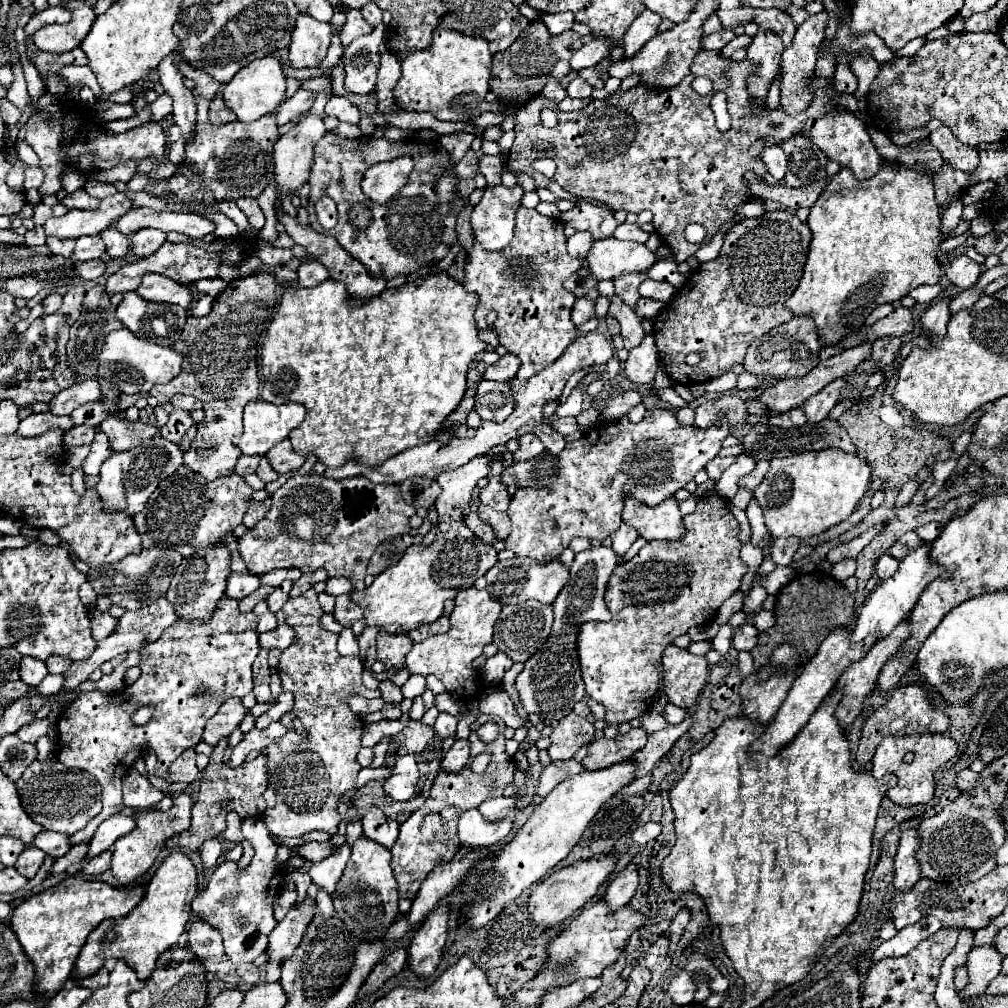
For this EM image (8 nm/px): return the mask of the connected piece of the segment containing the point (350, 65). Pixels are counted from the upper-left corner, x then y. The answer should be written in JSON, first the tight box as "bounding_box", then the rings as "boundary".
{"bounding_box":[344,24,386,94],"boundary":[[[386,24],[374,28],[372,34],[356,38],[344,50],[344,70],[346,88],[354,94],[370,94],[376,86],[376,72],[380,68],[378,46],[386,40]]]}

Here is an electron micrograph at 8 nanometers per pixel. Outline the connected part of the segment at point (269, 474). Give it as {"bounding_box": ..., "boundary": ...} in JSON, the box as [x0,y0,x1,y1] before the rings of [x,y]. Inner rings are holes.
{"bounding_box":[256,456,278,484],"boundary":[[[266,456],[260,460],[260,464],[258,464],[258,468],[256,468],[256,474],[258,474],[258,478],[260,478],[262,482],[266,482],[266,484],[278,478],[276,472],[270,468],[270,462],[266,460]]]}

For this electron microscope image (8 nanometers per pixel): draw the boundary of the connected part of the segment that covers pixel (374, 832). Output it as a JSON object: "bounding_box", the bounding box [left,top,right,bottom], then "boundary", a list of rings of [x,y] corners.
{"bounding_box":[362,808,398,848],"boundary":[[[370,808],[370,812],[362,818],[362,826],[368,840],[374,840],[386,848],[392,848],[398,838],[398,822],[384,818],[378,808]]]}

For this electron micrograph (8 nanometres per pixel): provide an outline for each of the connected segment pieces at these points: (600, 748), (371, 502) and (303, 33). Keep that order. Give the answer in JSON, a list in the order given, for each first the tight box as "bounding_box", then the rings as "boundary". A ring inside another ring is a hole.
[{"bounding_box":[582,728,648,770],"boundary":[[[632,728],[628,734],[616,736],[610,742],[608,738],[594,740],[594,744],[588,746],[588,756],[582,760],[582,764],[586,770],[602,770],[628,760],[634,752],[646,746],[646,736],[648,734],[644,732],[644,728]]]},{"bounding_box":[238,474,416,590],"boundary":[[[294,474],[270,496],[270,500],[272,506],[268,514],[242,538],[238,538],[238,552],[250,572],[266,574],[274,568],[298,568],[300,572],[314,572],[324,568],[330,578],[348,578],[356,590],[366,588],[366,566],[376,546],[390,536],[410,532],[410,518],[416,514],[416,508],[402,500],[396,484],[374,484],[366,476],[334,480],[320,474]]]},{"bounding_box":[288,14,330,68],"boundary":[[[298,14],[288,50],[290,64],[294,68],[316,68],[326,58],[330,38],[330,24],[318,22],[306,14]]]}]

